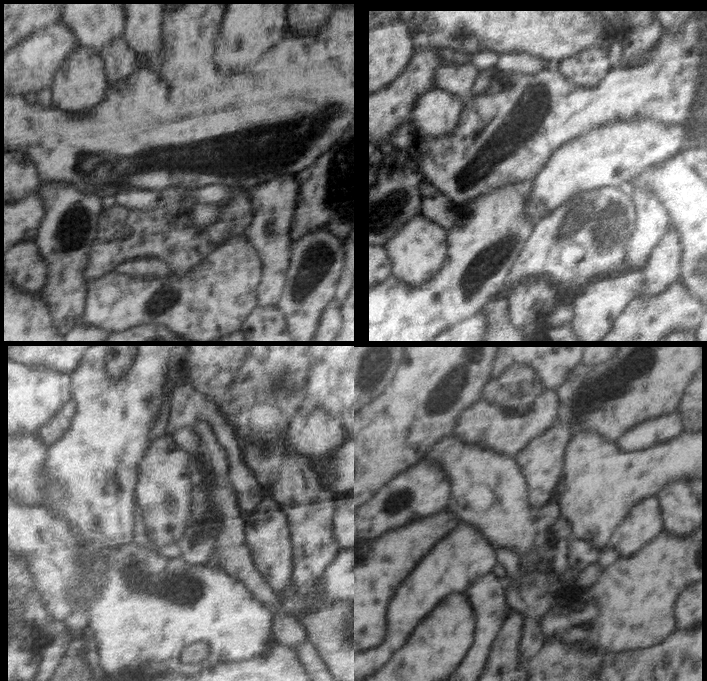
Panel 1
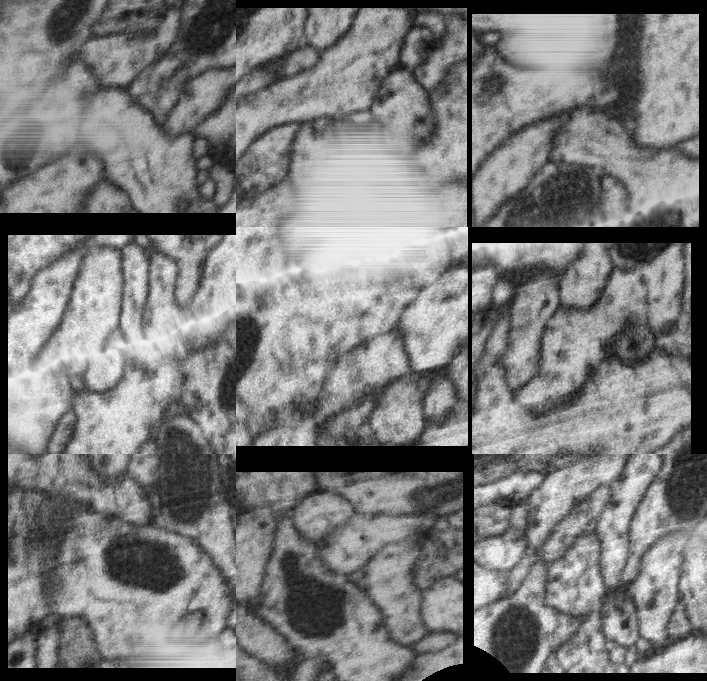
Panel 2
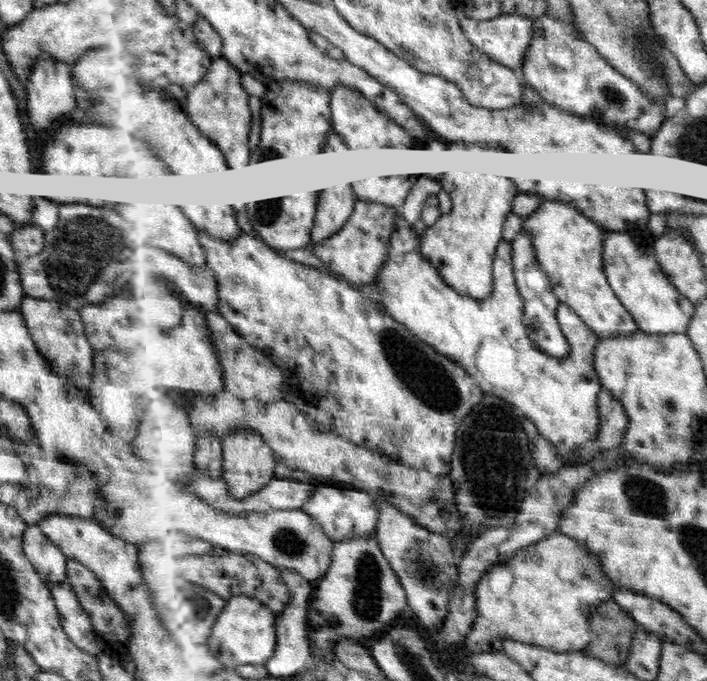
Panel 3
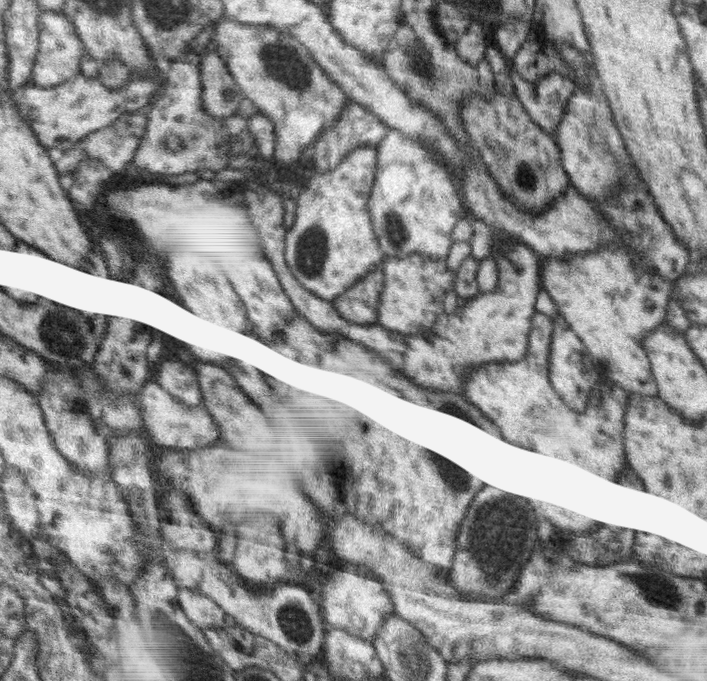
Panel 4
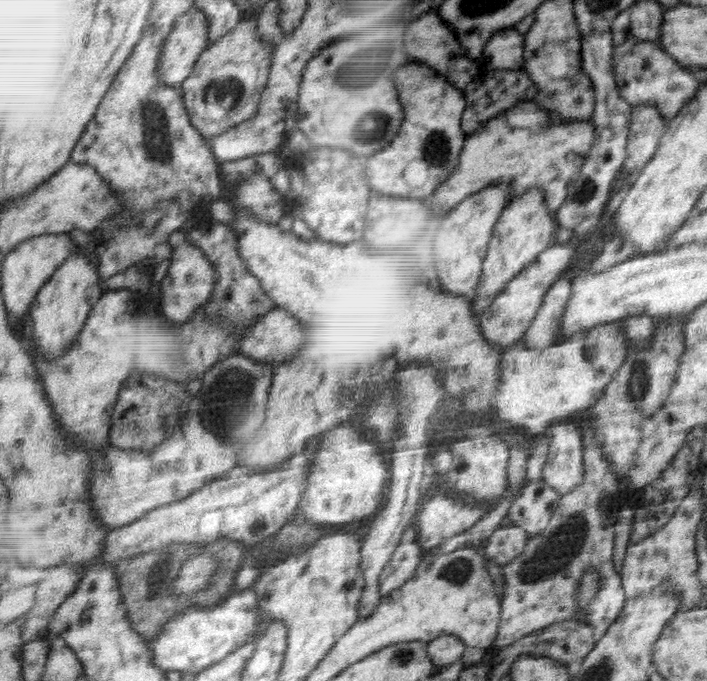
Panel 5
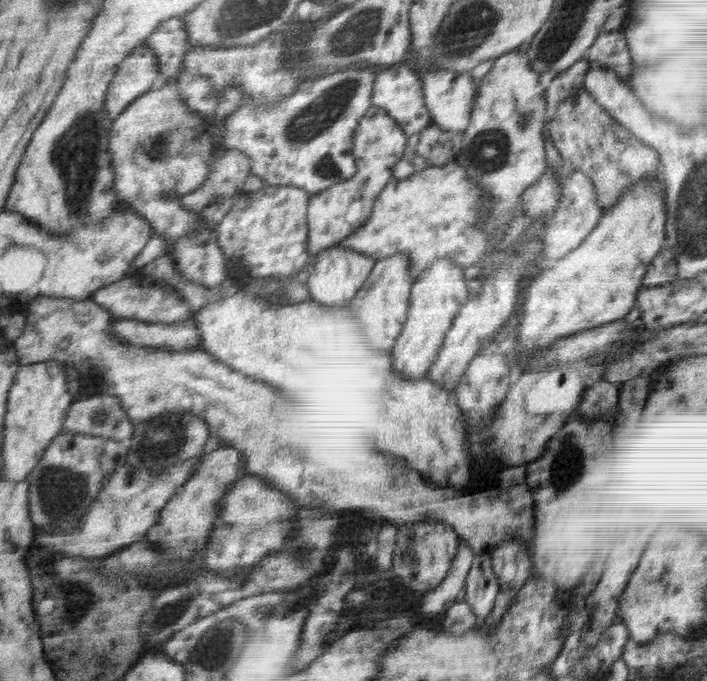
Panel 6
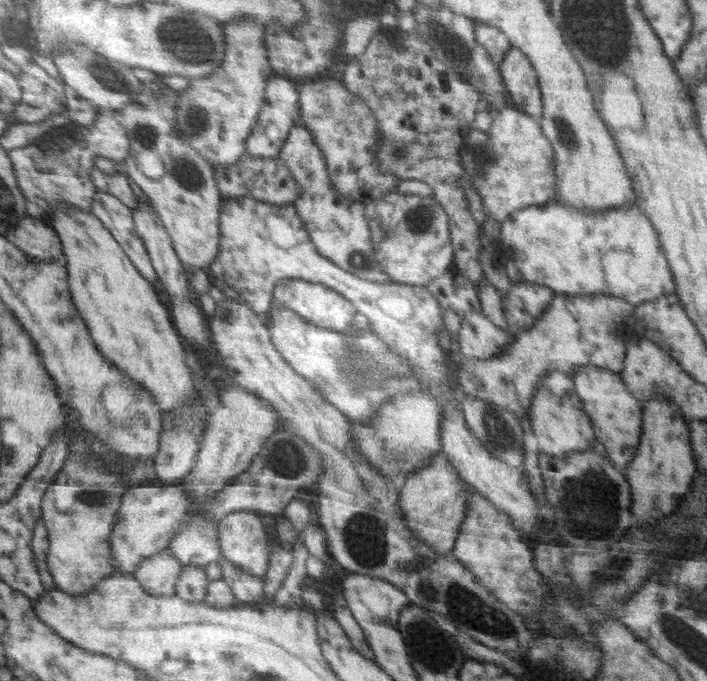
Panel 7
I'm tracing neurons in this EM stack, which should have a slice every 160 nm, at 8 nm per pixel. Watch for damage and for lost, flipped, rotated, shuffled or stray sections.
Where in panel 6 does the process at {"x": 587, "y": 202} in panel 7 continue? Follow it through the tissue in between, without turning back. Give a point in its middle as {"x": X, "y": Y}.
{"x": 62, "y": 178}

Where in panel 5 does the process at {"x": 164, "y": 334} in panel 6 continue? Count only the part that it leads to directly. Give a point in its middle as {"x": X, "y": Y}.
{"x": 189, "y": 280}

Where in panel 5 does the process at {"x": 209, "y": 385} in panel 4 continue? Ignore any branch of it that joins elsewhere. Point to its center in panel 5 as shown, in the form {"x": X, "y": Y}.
{"x": 510, "y": 312}

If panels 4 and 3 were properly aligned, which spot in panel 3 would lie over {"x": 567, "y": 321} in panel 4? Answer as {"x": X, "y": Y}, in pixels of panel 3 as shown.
{"x": 529, "y": 252}

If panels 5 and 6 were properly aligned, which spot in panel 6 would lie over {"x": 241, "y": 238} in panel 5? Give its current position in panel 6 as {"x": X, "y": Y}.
{"x": 176, "y": 291}

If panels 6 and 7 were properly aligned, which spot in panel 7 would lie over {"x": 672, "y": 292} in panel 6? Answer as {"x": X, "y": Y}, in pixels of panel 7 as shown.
{"x": 33, "y": 268}

